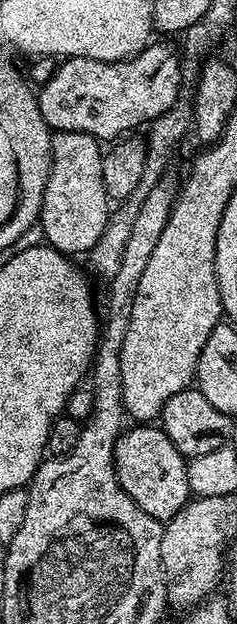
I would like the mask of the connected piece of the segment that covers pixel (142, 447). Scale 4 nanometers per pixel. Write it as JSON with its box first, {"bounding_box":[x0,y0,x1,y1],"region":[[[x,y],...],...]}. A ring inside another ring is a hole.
{"bounding_box":[115,426,192,522],"region":[[[131,426],[115,443],[115,473],[119,485],[154,520],[166,522],[192,499],[191,475],[187,472],[188,461],[179,453],[177,446],[159,426]]]}

